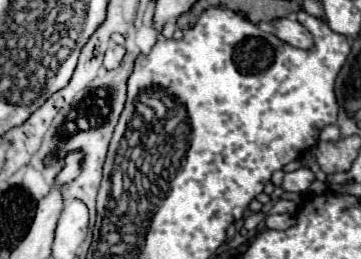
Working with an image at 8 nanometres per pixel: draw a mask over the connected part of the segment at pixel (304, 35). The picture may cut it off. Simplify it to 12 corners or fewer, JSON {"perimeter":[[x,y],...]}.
{"perimeter":[[273,21],[277,37],[285,43],[313,49],[311,33],[299,21]]}

